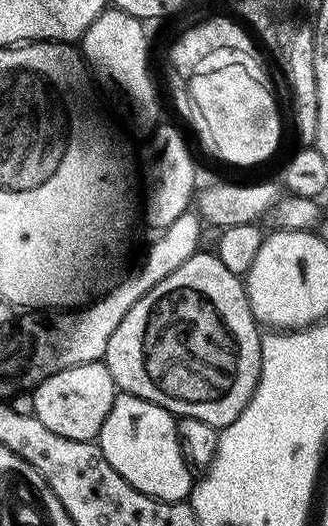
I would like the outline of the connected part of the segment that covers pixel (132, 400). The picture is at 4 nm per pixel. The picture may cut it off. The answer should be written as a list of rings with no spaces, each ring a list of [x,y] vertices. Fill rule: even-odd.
[[[121,393],[111,405],[111,413],[107,413],[107,421],[103,421],[99,446],[103,449],[103,457],[111,461],[111,469],[115,469],[115,473],[119,473],[123,481],[139,489],[139,493],[150,495],[152,499],[161,499],[164,503],[180,503],[190,498],[195,475],[192,475],[194,472],[191,470],[191,465],[181,452],[181,438],[177,432],[177,425],[178,420],[167,409],[151,401],[143,401],[134,395]]]

